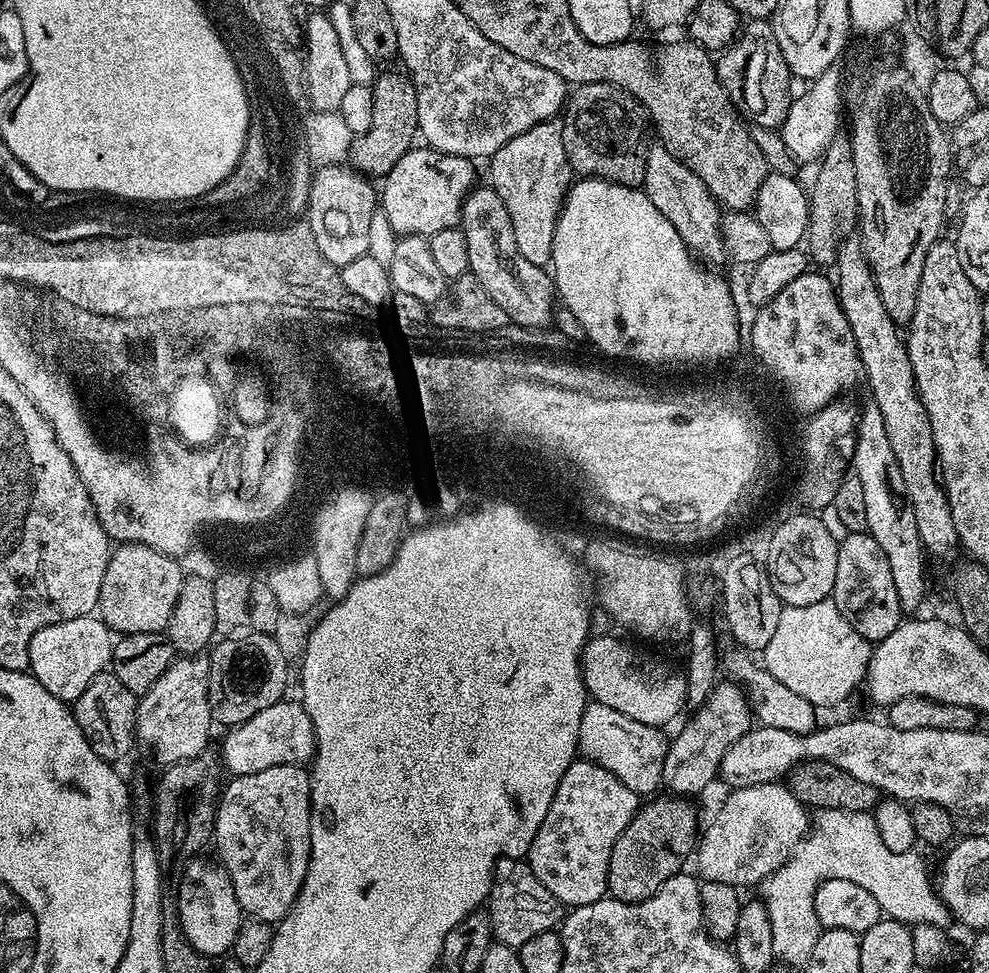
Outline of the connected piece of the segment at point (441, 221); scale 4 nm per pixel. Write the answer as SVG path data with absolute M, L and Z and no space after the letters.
M413 146L383 177L384 192L379 193L379 207L386 214L386 222L401 236L433 236L438 230L455 228L460 222L460 207L476 180L473 161L464 156L448 156L427 146Z

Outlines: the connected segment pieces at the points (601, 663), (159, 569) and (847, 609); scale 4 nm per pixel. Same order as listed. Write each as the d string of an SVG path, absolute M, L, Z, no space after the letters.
M593 635L583 645L578 657L580 672L584 676L584 688L595 703L610 706L634 722L646 722L646 726L660 728L668 724L688 703L686 678L683 671L616 636Z
M120 544L111 549L106 574L102 578L98 615L107 628L116 634L130 632L164 632L174 614L174 606L182 594L186 573L180 569L181 561L167 556L145 544Z
M854 532L839 541L837 573L830 598L846 622L850 622L856 633L869 642L886 638L886 634L890 634L901 623L902 609L890 578L890 562L886 562L882 546L878 546L878 542L874 542L867 532Z

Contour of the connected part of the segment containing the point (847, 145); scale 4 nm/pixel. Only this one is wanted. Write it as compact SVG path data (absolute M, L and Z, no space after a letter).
M840 130L826 148L818 164L814 184L809 189L808 231L806 252L809 259L818 266L833 265L841 241L847 239L857 227L857 171L854 170L853 146L851 137Z

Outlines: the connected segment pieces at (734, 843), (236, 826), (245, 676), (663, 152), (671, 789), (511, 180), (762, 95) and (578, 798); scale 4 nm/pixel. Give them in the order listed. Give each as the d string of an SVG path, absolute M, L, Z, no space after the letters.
M780 782L733 788L727 794L712 825L705 832L703 829L699 837L694 852L695 871L701 881L722 882L744 890L747 884L759 885L792 857L800 841L809 833L810 812Z
M279 764L278 766L270 766L266 770L258 770L258 774L250 774L249 776L238 776L229 779L229 784L222 788L216 800L216 823L214 825L214 848L216 844L216 852L219 863L223 865L226 874L229 875L230 882L233 883L234 894L240 903L240 909L253 920L264 920L267 924L275 925L284 919L288 912L294 906L294 902L298 898L298 894L304 888L304 879L306 878L306 870L312 859L310 858L310 818L312 817L312 777L307 767L299 764Z
M263 632L240 634L235 638L221 639L221 644L218 645L219 643L217 643L215 647L211 649L210 674L208 675L208 693L210 694L210 710L212 711L212 718L217 725L228 724L227 726L235 726L238 724L245 724L245 722L247 722L250 718L254 718L254 714L258 714L262 710L266 710L266 706L274 706L278 703L278 701L285 699L287 692L284 691L288 688L288 660L284 657L284 652L280 649L280 644L275 640L276 638L277 637L275 635L265 634Z
M659 142L649 147L642 191L650 198L650 202L654 202L654 206L658 206L658 210L662 210L674 230L678 230L682 242L693 256L701 261L709 260L712 264L725 259L721 205L712 197L710 190L706 190L702 178L698 178L694 170L687 168Z
M736 682L725 683L717 683L710 698L706 698L706 702L702 702L702 706L695 709L692 717L681 726L680 733L668 740L662 784L669 793L685 798L695 797L695 792L702 791L712 779L717 779L726 750L730 750L730 746L734 746L734 742L753 727L753 712L745 689Z
M559 119L543 120L541 124L535 124L530 130L510 138L510 142L502 146L502 150L498 150L490 157L492 164L490 186L498 194L498 198L502 198L502 203L506 205L506 214L510 214L518 250L521 254L526 254L526 259L534 262L534 266L539 268L552 263L554 230L560 217L560 209L564 206L564 197L568 195L568 189L574 180L572 167L566 158L566 146L562 142L563 129L564 125Z
M749 19L736 39L715 59L716 73L728 96L747 121L770 128L781 127L794 98L792 75L769 19Z
M577 758L562 774L562 782L558 782L558 790L554 794L554 802L550 802L550 810L546 810L546 818L542 818L542 826L538 826L538 834L534 834L534 842L526 857L527 867L534 878L560 900L561 905L577 908L590 902L605 899L608 892L608 871L610 870L610 854L614 850L614 842L630 826L642 807L641 793L630 790L623 782L618 782L610 770L598 766L593 760Z

